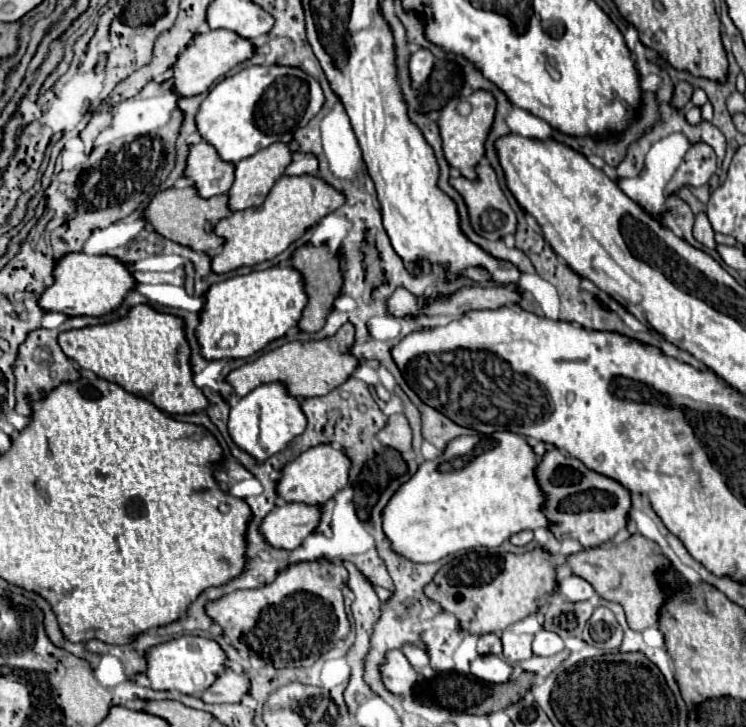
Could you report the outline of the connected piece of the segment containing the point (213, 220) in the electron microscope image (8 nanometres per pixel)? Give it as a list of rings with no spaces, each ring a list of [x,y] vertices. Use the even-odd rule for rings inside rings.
[[[188,186],[188,188],[168,188],[168,190],[154,194],[150,204],[144,208],[142,218],[164,238],[168,238],[176,244],[188,246],[196,252],[204,252],[204,254],[212,256],[224,244],[224,240],[214,234],[214,226],[222,218],[232,214],[228,210],[226,200],[228,200],[226,196],[214,196],[214,198],[204,200],[196,194],[196,190],[192,186]]]

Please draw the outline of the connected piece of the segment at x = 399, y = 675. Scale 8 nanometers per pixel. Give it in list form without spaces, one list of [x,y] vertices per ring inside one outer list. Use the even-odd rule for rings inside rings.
[[[388,650],[380,666],[380,676],[386,690],[404,696],[412,696],[412,688],[420,682],[418,672],[410,666],[410,662],[400,650]]]

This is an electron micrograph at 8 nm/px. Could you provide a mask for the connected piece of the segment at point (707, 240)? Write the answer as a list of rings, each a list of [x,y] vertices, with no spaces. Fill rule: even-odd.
[[[706,212],[696,214],[696,222],[694,222],[694,238],[696,238],[698,242],[702,242],[704,246],[708,246],[708,248],[714,248],[714,246],[716,246],[714,230],[712,230],[712,226],[710,226],[710,222],[708,222]]]

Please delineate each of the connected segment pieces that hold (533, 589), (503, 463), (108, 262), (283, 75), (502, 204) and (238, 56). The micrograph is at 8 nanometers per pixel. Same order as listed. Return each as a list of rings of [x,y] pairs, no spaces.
[[[540,548],[526,554],[466,552],[444,564],[432,582],[424,586],[426,598],[436,602],[442,612],[452,614],[460,624],[460,632],[470,632],[474,636],[502,632],[510,624],[534,614],[546,604],[550,590],[556,590],[554,566]]]
[[[496,432],[490,438],[482,436],[460,436],[448,442],[440,458],[426,460],[418,466],[414,476],[398,486],[396,494],[388,500],[388,506],[382,510],[382,530],[394,554],[416,562],[436,562],[448,554],[466,548],[496,548],[512,534],[522,530],[534,530],[548,526],[542,512],[542,490],[536,482],[534,468],[536,456],[522,436],[512,432]]]
[[[72,252],[60,258],[52,268],[52,286],[46,286],[38,298],[38,306],[46,312],[60,312],[66,316],[102,316],[118,308],[124,296],[134,288],[134,278],[128,266],[110,256],[88,256]]]
[[[250,66],[218,82],[194,118],[198,134],[216,148],[224,162],[240,162],[274,142],[290,142],[292,132],[306,126],[322,108],[320,84],[298,68]]]
[[[480,160],[478,166],[476,166],[476,180],[466,180],[462,176],[458,178],[450,178],[450,186],[454,190],[458,190],[458,194],[462,194],[464,202],[466,202],[466,208],[468,208],[468,216],[470,216],[470,224],[472,224],[472,230],[482,236],[482,238],[488,238],[488,240],[496,240],[496,238],[502,238],[504,234],[512,234],[516,230],[516,214],[514,210],[510,208],[504,192],[500,190],[498,186],[498,180],[496,180],[496,174],[494,170],[490,168],[488,160]]]
[[[206,30],[206,32],[198,34],[194,38],[194,42],[178,54],[174,66],[170,68],[172,78],[174,78],[172,88],[176,90],[178,96],[198,96],[198,94],[206,92],[214,84],[214,80],[222,78],[230,68],[248,60],[252,56],[252,52],[254,52],[252,44],[248,40],[236,36],[230,30]]]

